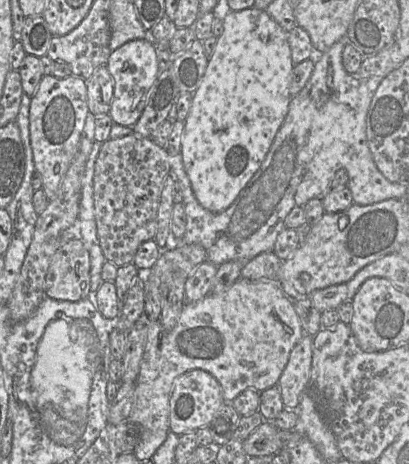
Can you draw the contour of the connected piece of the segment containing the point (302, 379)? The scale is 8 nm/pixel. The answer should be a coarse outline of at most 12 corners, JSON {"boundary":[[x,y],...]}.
{"boundary":[[313,337],[292,349],[277,386],[297,410],[311,376]]}

